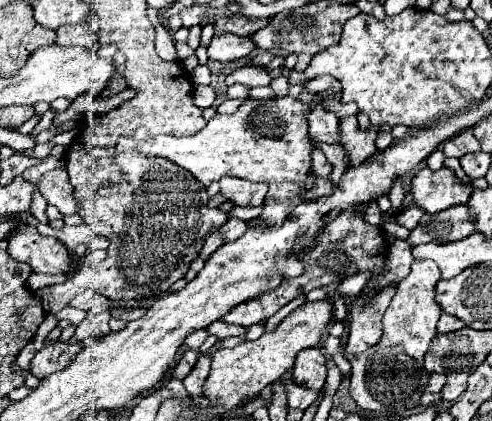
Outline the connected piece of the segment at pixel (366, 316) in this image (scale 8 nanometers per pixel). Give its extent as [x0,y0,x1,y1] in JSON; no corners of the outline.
[344,286,394,354]

